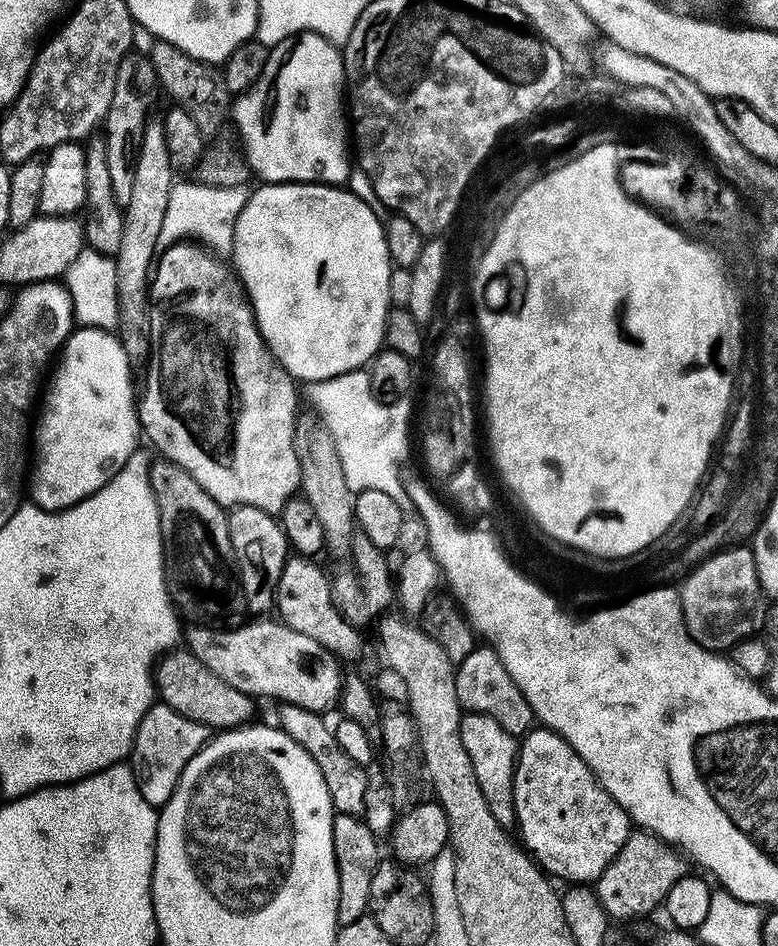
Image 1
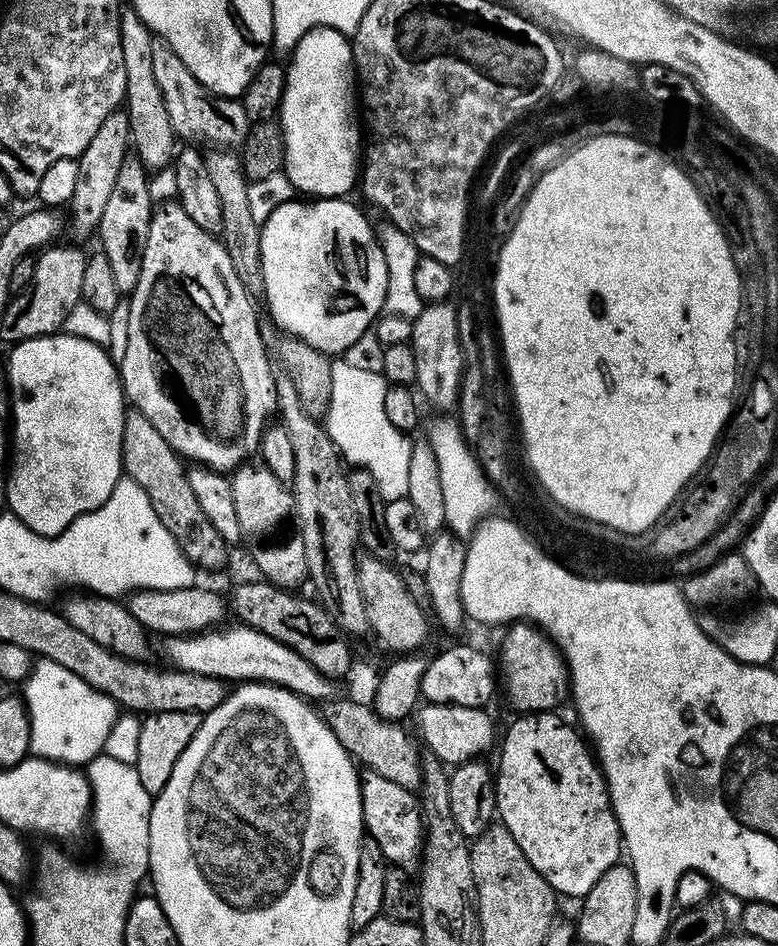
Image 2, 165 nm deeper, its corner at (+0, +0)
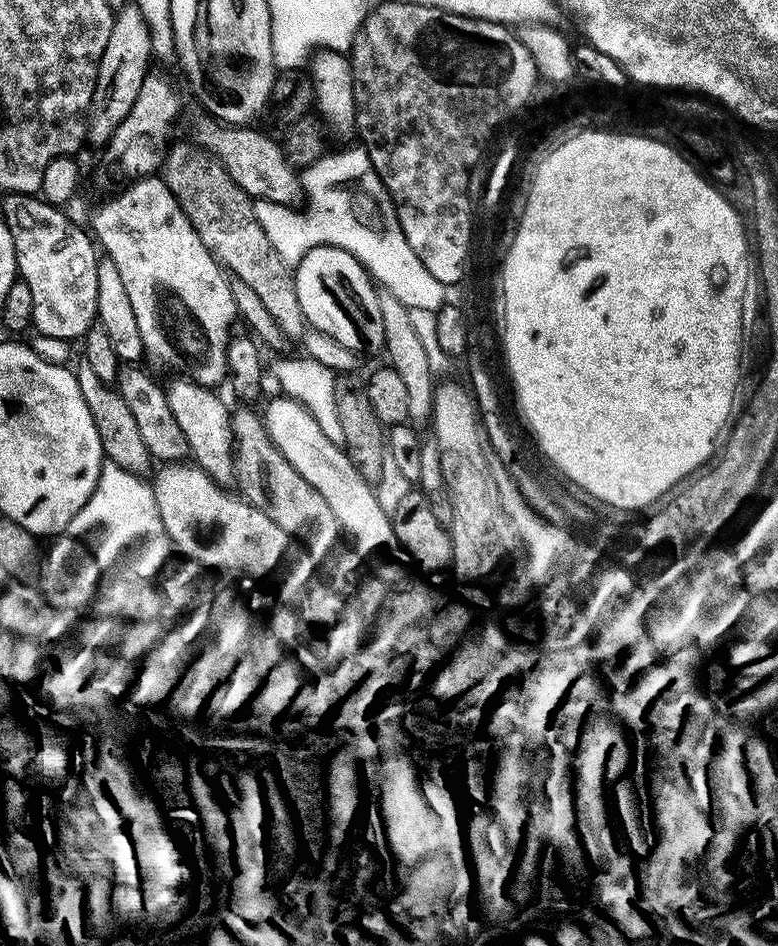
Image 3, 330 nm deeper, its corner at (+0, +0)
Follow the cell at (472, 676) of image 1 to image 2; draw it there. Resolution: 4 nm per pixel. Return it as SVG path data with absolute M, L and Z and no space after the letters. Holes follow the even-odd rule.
M513 622L503 632L504 637L500 640L500 660L498 656L502 696L504 692L509 706L516 714L553 711L560 696L567 697L570 692L568 665L556 645L536 625L527 622ZM532 696L544 696L544 700L532 700Z

